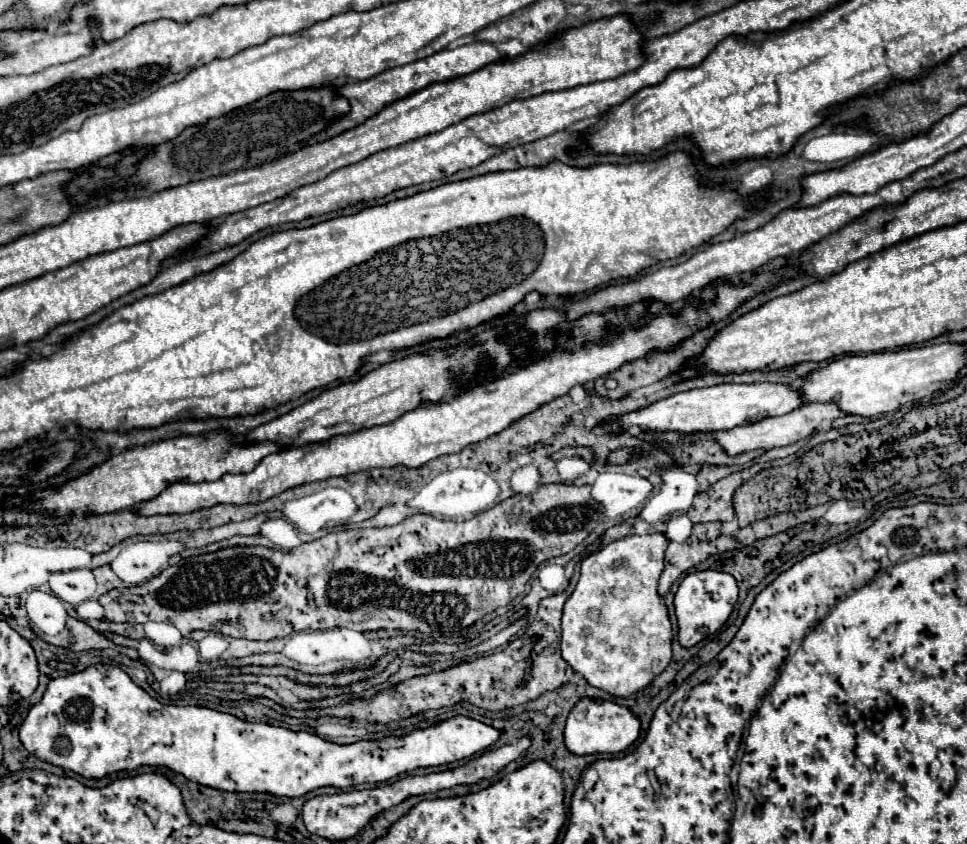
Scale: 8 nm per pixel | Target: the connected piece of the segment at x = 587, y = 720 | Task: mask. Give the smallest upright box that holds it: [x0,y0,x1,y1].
[564,697,640,755]

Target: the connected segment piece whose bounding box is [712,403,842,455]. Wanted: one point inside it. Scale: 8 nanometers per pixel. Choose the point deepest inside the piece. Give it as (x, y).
(771, 432)

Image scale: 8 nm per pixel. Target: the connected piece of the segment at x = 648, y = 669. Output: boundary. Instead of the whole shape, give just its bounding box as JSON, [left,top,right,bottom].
[562,533,672,697]

